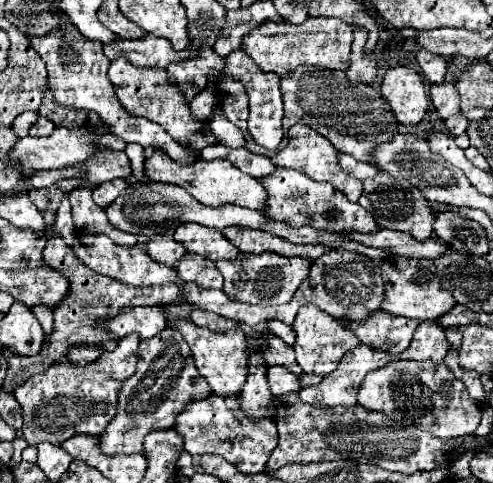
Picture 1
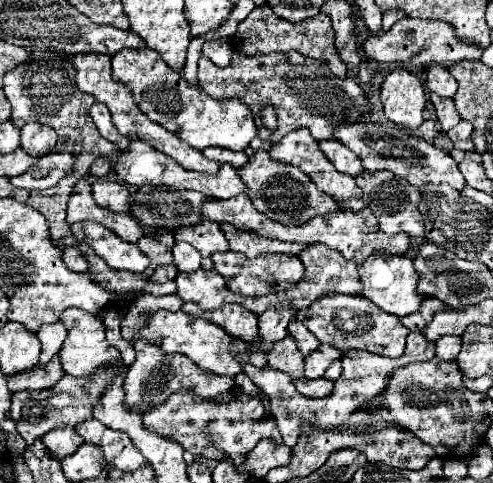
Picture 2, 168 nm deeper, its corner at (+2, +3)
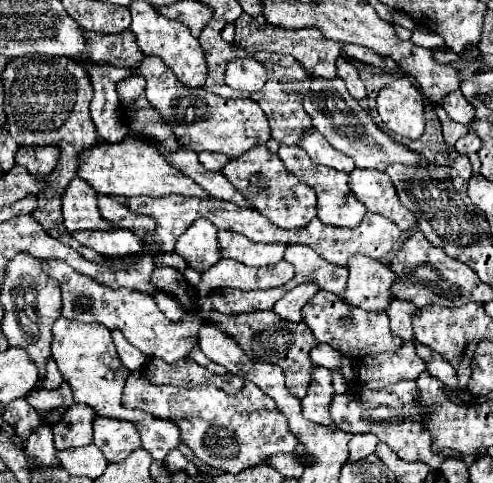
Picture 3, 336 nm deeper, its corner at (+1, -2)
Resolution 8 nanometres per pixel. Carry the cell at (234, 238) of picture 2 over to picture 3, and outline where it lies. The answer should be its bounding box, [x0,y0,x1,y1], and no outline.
[219,231,287,267]

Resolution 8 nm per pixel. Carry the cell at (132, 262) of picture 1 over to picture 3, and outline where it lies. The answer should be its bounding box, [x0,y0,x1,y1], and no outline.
[73,231,143,259]

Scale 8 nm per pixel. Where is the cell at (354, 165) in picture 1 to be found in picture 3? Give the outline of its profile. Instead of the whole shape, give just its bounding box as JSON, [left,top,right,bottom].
[299,129,355,173]

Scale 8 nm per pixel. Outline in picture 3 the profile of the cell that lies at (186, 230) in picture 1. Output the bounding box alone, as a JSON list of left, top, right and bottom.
[175,221,219,273]

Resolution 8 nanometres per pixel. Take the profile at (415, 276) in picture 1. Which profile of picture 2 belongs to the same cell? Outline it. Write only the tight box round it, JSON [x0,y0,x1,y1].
[358,254,424,318]

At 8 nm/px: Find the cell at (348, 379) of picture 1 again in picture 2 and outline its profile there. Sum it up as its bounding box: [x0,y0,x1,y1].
[230,332,436,444]

